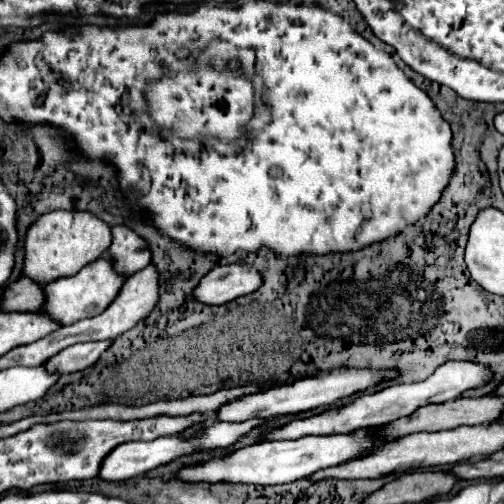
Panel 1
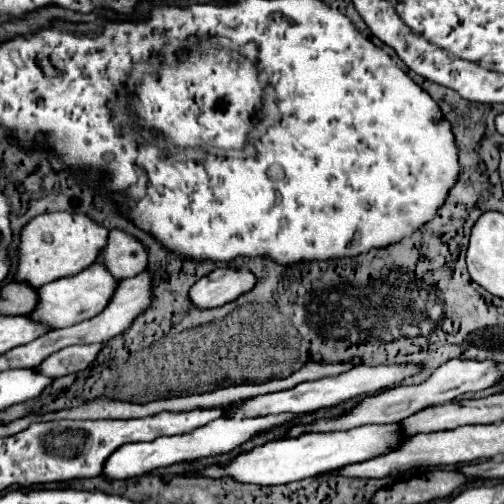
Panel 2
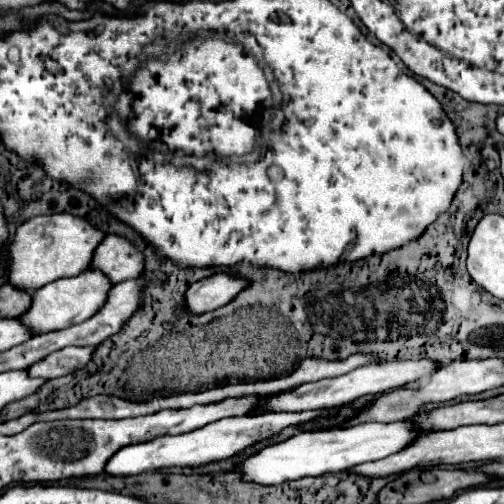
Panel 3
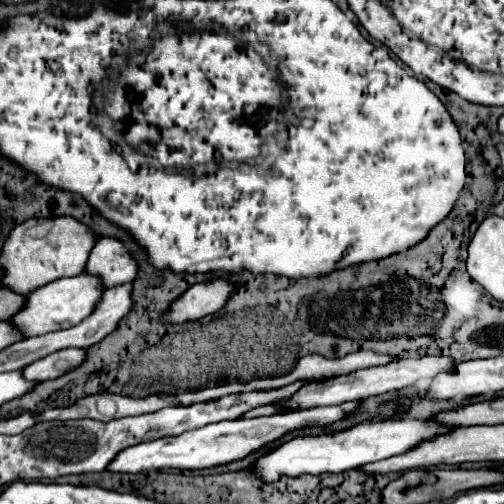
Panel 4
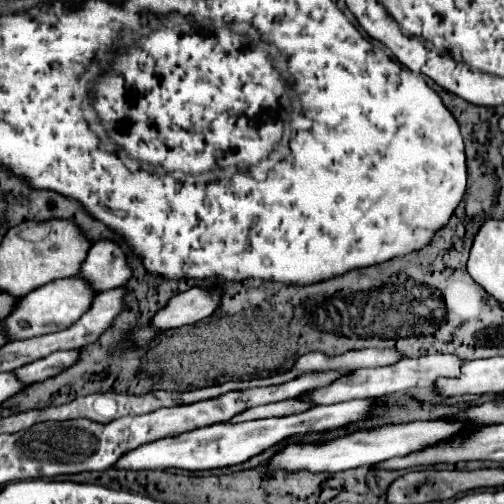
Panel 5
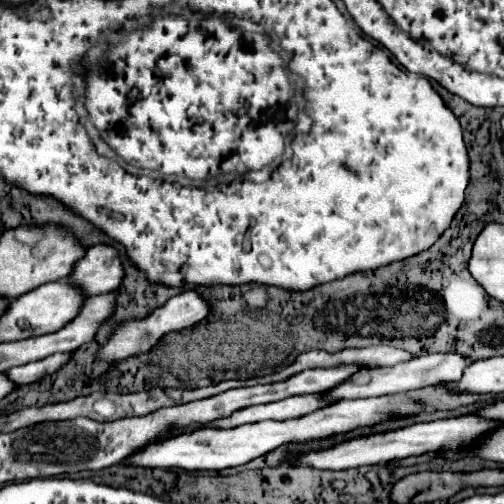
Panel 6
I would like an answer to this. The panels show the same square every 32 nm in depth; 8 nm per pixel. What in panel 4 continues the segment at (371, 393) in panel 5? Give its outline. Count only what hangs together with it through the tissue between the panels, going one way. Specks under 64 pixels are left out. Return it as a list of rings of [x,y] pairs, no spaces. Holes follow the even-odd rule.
[[[424,356],[424,358],[408,358],[408,360],[392,360],[384,366],[370,366],[370,368],[360,368],[356,372],[350,372],[346,376],[336,376],[312,384],[304,384],[296,394],[278,400],[276,404],[286,408],[286,410],[304,410],[304,408],[318,408],[318,406],[334,406],[334,404],[344,404],[350,400],[360,400],[368,396],[380,396],[386,392],[396,392],[404,390],[408,386],[414,386],[420,380],[430,380],[436,376],[436,372],[444,372],[444,368],[452,368],[450,358],[434,358],[434,356]]]

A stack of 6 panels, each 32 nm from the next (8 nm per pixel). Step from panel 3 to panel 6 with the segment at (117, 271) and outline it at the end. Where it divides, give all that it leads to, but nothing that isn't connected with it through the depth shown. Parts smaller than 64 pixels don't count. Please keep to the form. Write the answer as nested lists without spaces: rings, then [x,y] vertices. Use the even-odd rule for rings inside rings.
[[[96,244],[88,248],[86,256],[76,264],[68,280],[76,280],[88,296],[116,290],[126,276],[120,252],[110,244]]]

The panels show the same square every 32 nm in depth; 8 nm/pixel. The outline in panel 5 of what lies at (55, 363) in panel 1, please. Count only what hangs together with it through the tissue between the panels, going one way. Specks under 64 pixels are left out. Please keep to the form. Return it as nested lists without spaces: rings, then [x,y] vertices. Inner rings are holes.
[[[62,350],[62,352],[54,352],[46,358],[40,358],[24,368],[14,370],[16,376],[20,376],[26,384],[34,384],[34,382],[42,382],[48,378],[58,376],[62,370],[70,368],[72,364],[76,364],[80,360],[80,350]]]

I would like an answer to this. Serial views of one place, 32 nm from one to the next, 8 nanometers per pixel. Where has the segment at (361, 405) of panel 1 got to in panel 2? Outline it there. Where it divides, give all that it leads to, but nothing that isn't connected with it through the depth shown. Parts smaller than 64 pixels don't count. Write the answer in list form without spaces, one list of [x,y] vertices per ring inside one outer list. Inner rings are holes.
[[[450,360],[446,364],[442,364],[440,368],[434,370],[434,374],[414,386],[394,386],[394,388],[386,388],[378,394],[366,396],[362,402],[358,402],[354,408],[346,410],[340,416],[334,418],[318,418],[314,422],[294,422],[284,438],[296,438],[304,432],[336,432],[336,430],[352,430],[356,426],[364,426],[364,424],[394,424],[404,420],[406,416],[412,416],[414,412],[418,412],[420,408],[426,406],[434,406],[434,404],[446,404],[450,400],[460,398],[466,392],[476,392],[476,390],[484,390],[492,384],[496,384],[500,380],[502,372],[494,366],[494,362],[478,362],[478,360]]]

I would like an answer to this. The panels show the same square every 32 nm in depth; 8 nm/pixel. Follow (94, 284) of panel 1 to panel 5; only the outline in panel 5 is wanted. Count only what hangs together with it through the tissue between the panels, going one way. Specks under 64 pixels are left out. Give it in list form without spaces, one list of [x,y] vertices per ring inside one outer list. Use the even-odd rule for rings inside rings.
[[[80,276],[48,282],[36,290],[32,290],[30,294],[26,294],[22,298],[24,304],[20,304],[20,308],[16,308],[16,312],[12,312],[12,316],[8,316],[8,320],[4,320],[4,324],[8,324],[8,332],[12,332],[12,336],[16,336],[16,338],[32,338],[32,336],[50,334],[56,330],[64,330],[64,328],[72,326],[76,320],[80,320],[90,310],[96,294],[98,292],[94,292],[90,288],[88,280],[80,278]]]

